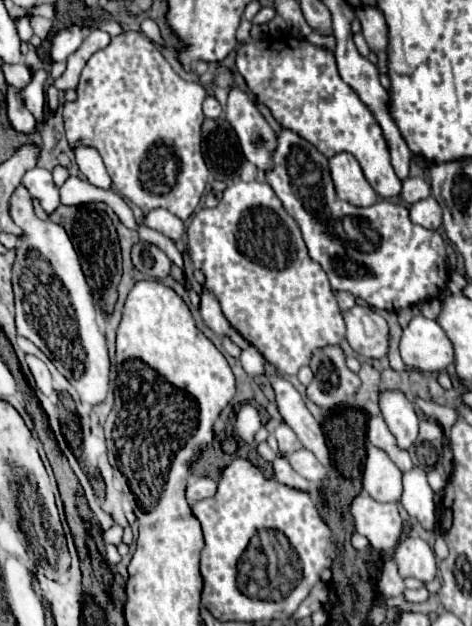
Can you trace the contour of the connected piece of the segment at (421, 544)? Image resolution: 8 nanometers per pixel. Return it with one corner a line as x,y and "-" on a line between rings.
414,525
405,539
399,541
397,549
395,549
395,563
399,567
399,575
405,577
415,577
421,579
423,583
433,581
435,573
437,573
437,565
435,565
435,555
433,549
424,540
424,529
419,525

